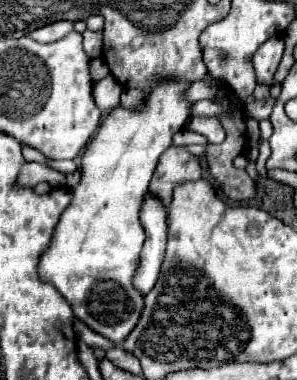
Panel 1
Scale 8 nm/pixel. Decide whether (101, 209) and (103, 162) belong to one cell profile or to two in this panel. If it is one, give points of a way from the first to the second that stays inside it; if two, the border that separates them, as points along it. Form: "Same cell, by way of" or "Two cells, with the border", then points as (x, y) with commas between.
Same cell, by way of (111, 210)

